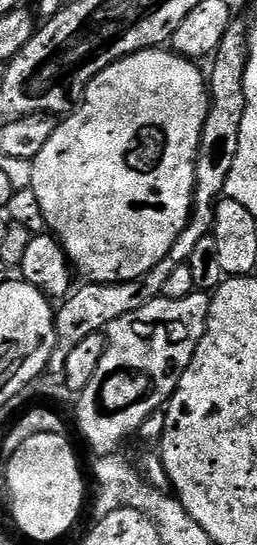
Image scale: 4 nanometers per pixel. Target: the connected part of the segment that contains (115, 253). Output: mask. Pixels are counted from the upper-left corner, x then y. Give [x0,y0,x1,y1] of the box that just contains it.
[31,47,209,285]

